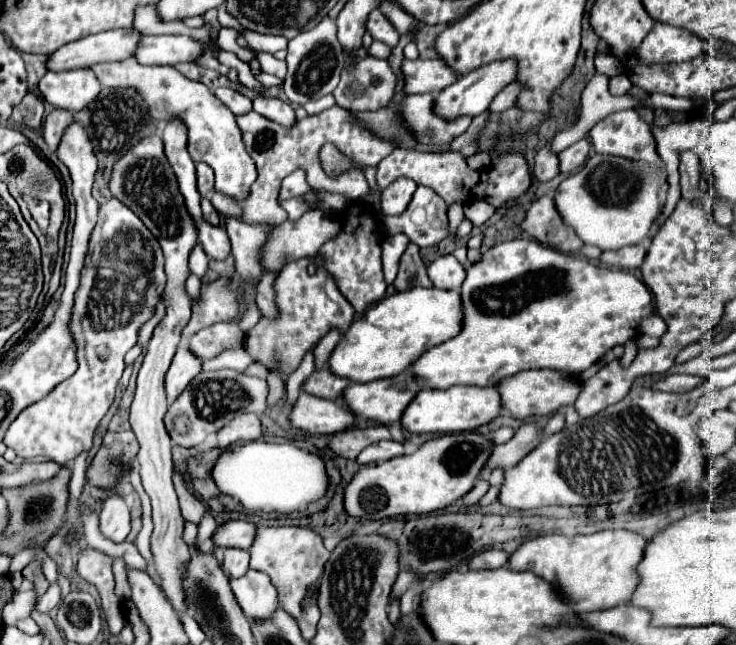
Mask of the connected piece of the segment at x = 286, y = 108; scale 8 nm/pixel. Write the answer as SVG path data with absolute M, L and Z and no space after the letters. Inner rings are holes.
M255 95L253 97L253 111L281 123L281 125L289 125L289 123L295 123L295 113L291 109L289 103L281 101L281 99L275 99L275 97L269 97L269 95Z

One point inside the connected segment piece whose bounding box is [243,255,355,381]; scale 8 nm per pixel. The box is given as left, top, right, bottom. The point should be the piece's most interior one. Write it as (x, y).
(309, 306)

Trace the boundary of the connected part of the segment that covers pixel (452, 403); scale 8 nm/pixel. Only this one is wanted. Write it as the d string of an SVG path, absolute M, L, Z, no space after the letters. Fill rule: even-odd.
M453 385L449 389L419 391L417 399L413 399L413 403L409 403L409 407L405 409L401 423L403 429L407 429L409 433L461 433L491 423L501 415L501 409L503 403L497 387Z

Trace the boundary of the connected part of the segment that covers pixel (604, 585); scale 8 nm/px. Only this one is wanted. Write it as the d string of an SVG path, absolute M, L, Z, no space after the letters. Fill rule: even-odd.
M607 529L591 535L543 535L525 541L511 557L507 567L513 571L533 571L549 583L553 583L559 593L571 601L579 603L579 613L611 609L627 603L637 587L635 567L643 559L645 547L651 537L645 537L627 529Z

